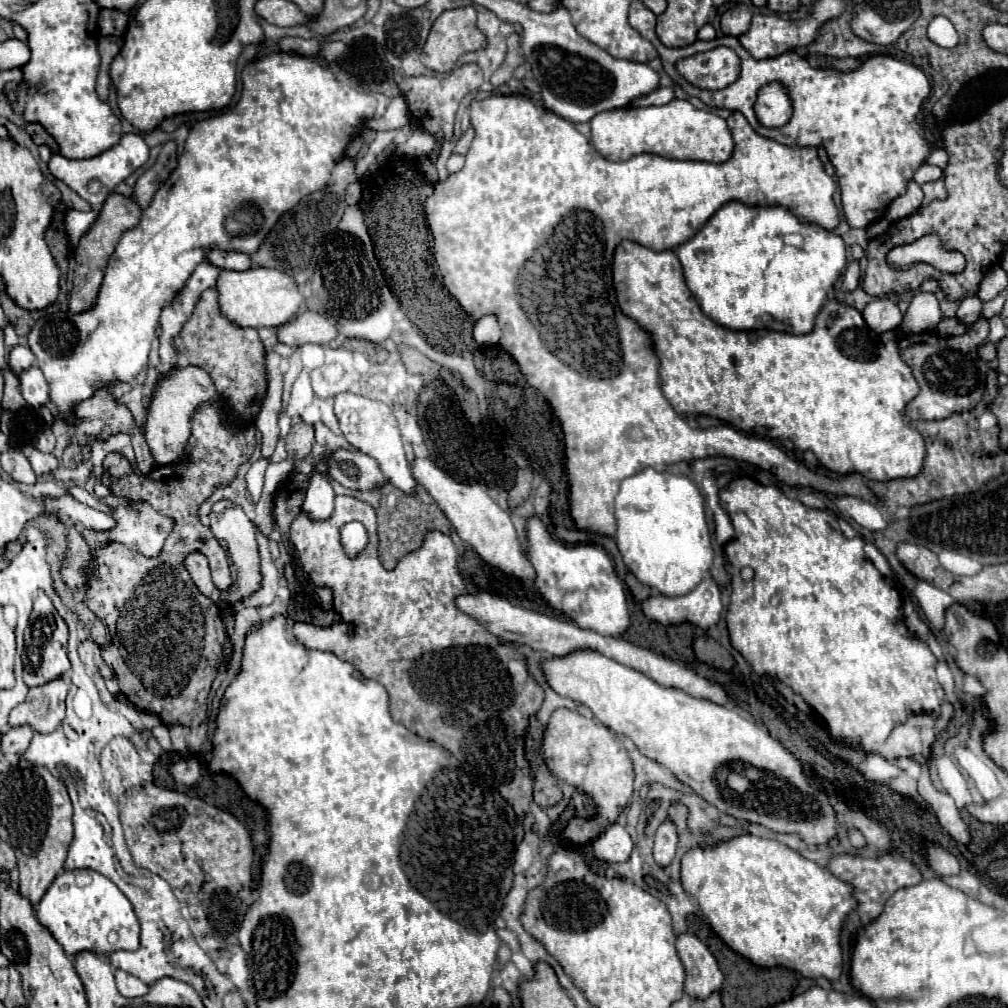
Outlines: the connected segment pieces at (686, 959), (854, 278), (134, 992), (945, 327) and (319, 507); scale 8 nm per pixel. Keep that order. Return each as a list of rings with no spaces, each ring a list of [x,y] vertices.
[[[693,934],[677,936],[677,952],[685,966],[685,992],[693,998],[707,998],[723,984],[723,972],[709,948]]]
[[[853,260],[853,262],[847,266],[847,270],[845,270],[841,290],[843,290],[843,292],[853,292],[857,286],[859,286],[859,262]]]
[[[115,970],[115,982],[117,982],[117,990],[127,998],[143,996],[149,990],[149,986],[145,982],[141,982],[137,976],[123,972],[123,970]]]
[[[943,318],[943,320],[939,322],[939,326],[937,326],[937,332],[939,332],[941,336],[959,336],[959,334],[963,334],[967,328],[969,328],[969,326],[961,324],[957,318]]]
[[[323,456],[317,466],[315,466],[315,474],[309,482],[305,500],[301,504],[301,512],[307,514],[311,520],[327,520],[333,512],[333,500],[335,500],[335,492],[329,484],[329,478],[325,476],[327,470],[327,456]]]

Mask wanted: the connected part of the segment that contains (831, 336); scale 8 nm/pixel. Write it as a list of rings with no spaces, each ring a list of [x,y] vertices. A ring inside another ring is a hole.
[[[623,240],[617,248],[615,248],[615,256],[613,256],[613,284],[615,284],[615,294],[617,294],[617,304],[623,310],[625,316],[631,316],[645,332],[651,334],[653,340],[653,352],[659,358],[659,378],[661,378],[661,390],[663,394],[669,398],[671,406],[679,412],[679,414],[707,414],[707,416],[715,416],[719,420],[725,420],[729,424],[733,424],[739,430],[745,430],[749,434],[761,434],[765,438],[789,438],[795,448],[799,450],[811,450],[819,462],[837,472],[837,474],[849,474],[849,472],[859,472],[865,480],[891,480],[891,478],[911,478],[917,476],[925,458],[925,442],[921,438],[921,434],[917,430],[913,430],[911,426],[907,426],[901,420],[901,412],[907,406],[907,402],[911,402],[911,398],[917,396],[919,386],[913,378],[911,368],[901,360],[899,350],[897,350],[897,340],[893,334],[887,332],[887,346],[881,342],[881,336],[877,332],[873,332],[871,328],[867,328],[865,324],[861,326],[863,316],[851,308],[845,306],[841,302],[831,302],[829,310],[821,310],[821,314],[815,320],[815,330],[803,336],[795,336],[795,334],[787,334],[787,332],[775,332],[775,330],[729,330],[717,322],[713,322],[709,316],[703,314],[703,310],[699,308],[697,300],[693,298],[693,294],[689,292],[687,284],[685,284],[685,276],[683,276],[683,268],[679,264],[679,258],[675,256],[673,250],[651,250],[645,248],[637,242],[631,240]]]

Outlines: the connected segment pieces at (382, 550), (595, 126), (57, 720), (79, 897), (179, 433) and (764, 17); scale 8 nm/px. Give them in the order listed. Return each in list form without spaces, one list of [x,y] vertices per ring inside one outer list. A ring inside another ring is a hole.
[[[391,482],[383,484],[381,488],[381,506],[377,510],[377,524],[379,524],[379,560],[381,564],[391,570],[395,568],[395,564],[409,552],[417,550],[423,544],[423,536],[429,530],[439,530],[443,534],[449,534],[449,520],[447,516],[441,512],[441,508],[435,504],[435,500],[431,500],[431,496],[427,494],[425,488],[415,488],[415,492],[411,492],[411,496],[407,496],[405,492],[399,492],[395,486],[391,486]],[[393,494],[397,498],[397,506],[395,510],[387,512],[387,496]]]
[[[673,98],[663,106],[627,106],[619,110],[607,110],[591,120],[593,146],[597,152],[613,162],[629,160],[635,154],[657,154],[675,160],[703,160],[703,162],[725,162],[733,152],[733,138],[727,122],[705,110],[697,110],[687,100]]]
[[[57,678],[45,686],[29,688],[27,700],[11,710],[9,726],[29,724],[35,732],[47,734],[53,732],[65,718],[65,696],[69,692],[69,682]]]
[[[65,870],[59,874],[37,906],[39,922],[63,946],[67,956],[93,952],[109,956],[117,950],[139,948],[139,920],[127,896],[95,870]]]
[[[177,366],[171,368],[171,372],[161,374],[157,380],[157,386],[151,396],[151,404],[147,410],[145,420],[145,440],[149,444],[151,454],[155,456],[157,464],[173,464],[185,458],[183,446],[187,444],[191,436],[191,414],[203,404],[203,402],[219,402],[219,394],[215,392],[215,384],[209,378],[209,374],[199,366]]]
[[[757,14],[753,16],[749,32],[739,36],[739,42],[743,44],[747,52],[751,52],[751,56],[755,56],[755,60],[767,60],[767,58],[781,56],[789,50],[789,46],[775,44],[771,40],[771,30],[777,26],[785,26],[785,24],[789,22],[785,22],[777,14]]]

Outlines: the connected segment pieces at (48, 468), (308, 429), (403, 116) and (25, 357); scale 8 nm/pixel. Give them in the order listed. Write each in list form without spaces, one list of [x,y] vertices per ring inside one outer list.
[[[31,442],[19,446],[19,450],[29,458],[29,462],[31,462],[31,466],[33,466],[33,470],[35,470],[37,476],[53,474],[53,472],[61,466],[61,462],[59,462],[53,454],[43,454],[43,452],[39,452]]]
[[[297,420],[295,424],[291,424],[291,430],[285,438],[289,458],[291,460],[303,460],[305,456],[309,456],[309,452],[313,448],[313,442],[315,442],[313,426],[305,424],[303,420]]]
[[[403,96],[391,98],[391,104],[387,106],[387,112],[381,118],[367,118],[365,128],[371,130],[397,130],[409,124],[409,114],[407,114],[407,102]]]
[[[15,346],[11,350],[9,364],[11,364],[11,370],[15,374],[19,374],[21,370],[25,370],[25,368],[29,368],[29,366],[35,364],[35,356],[33,356],[33,352],[27,346]]]

